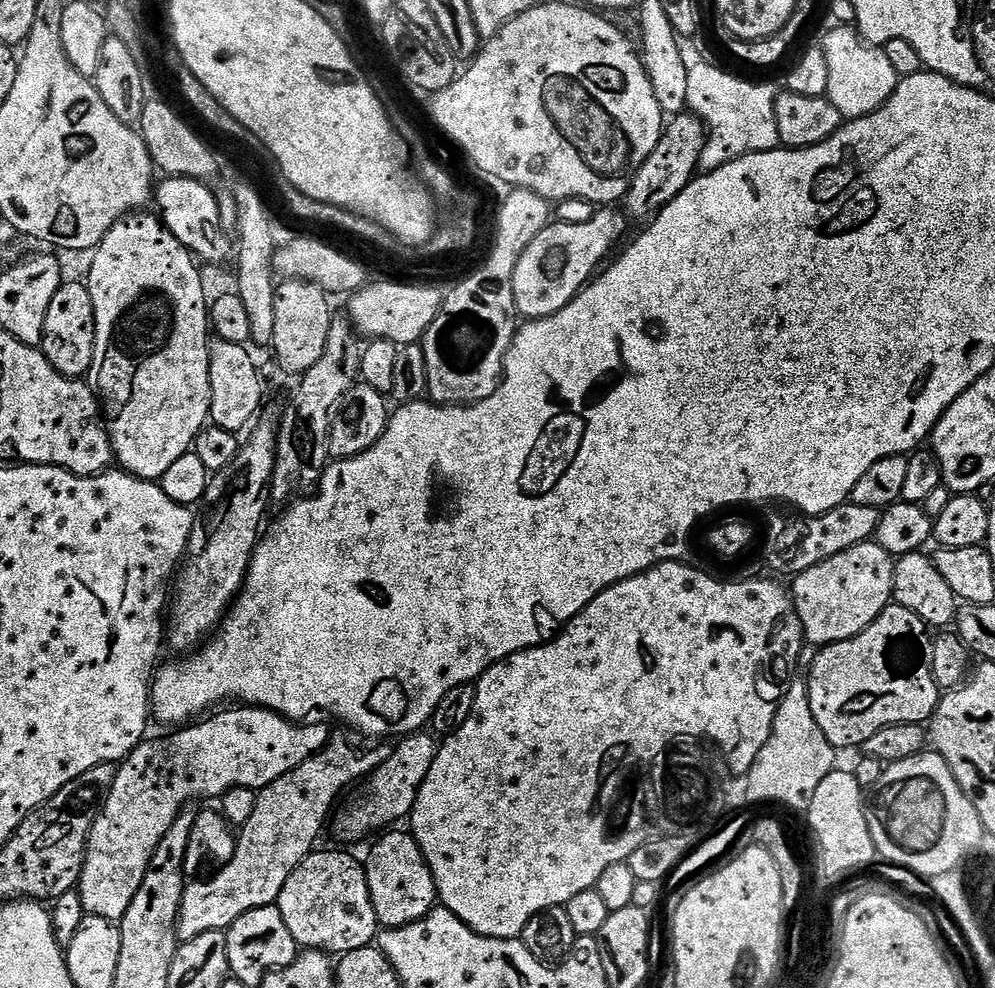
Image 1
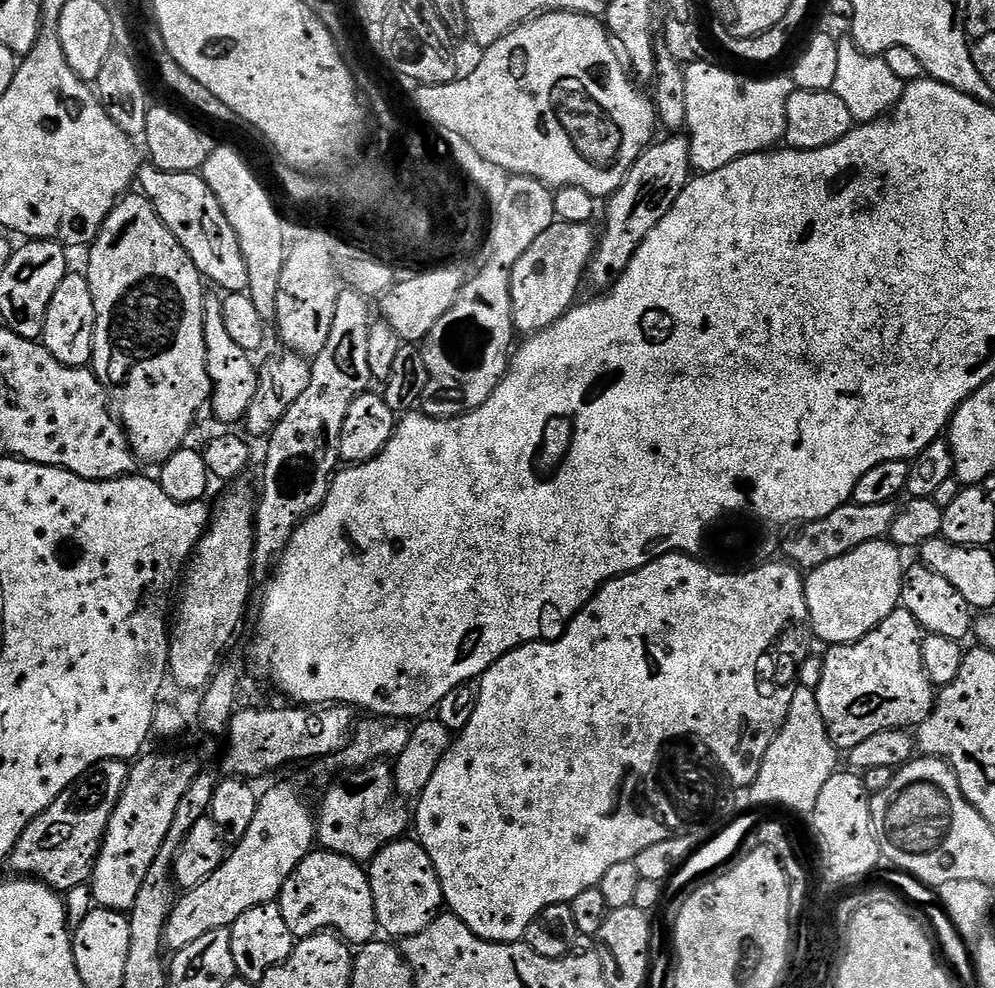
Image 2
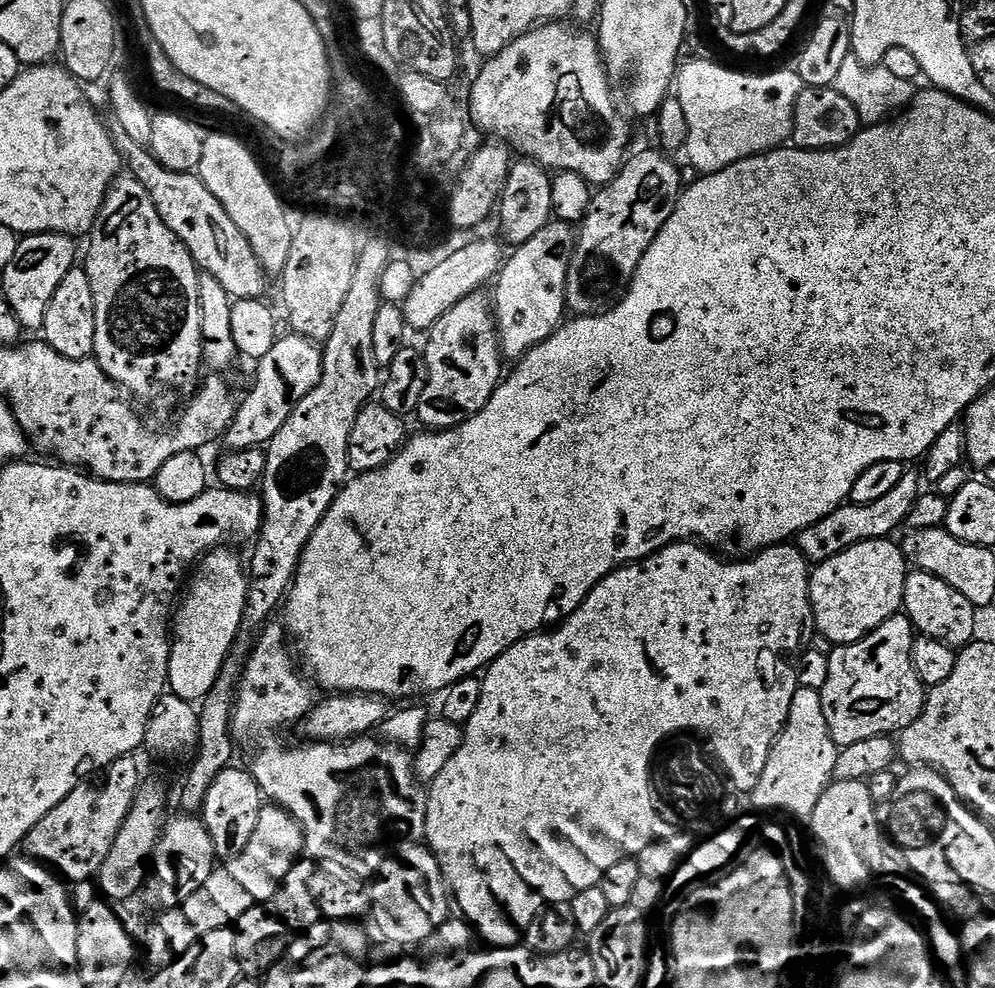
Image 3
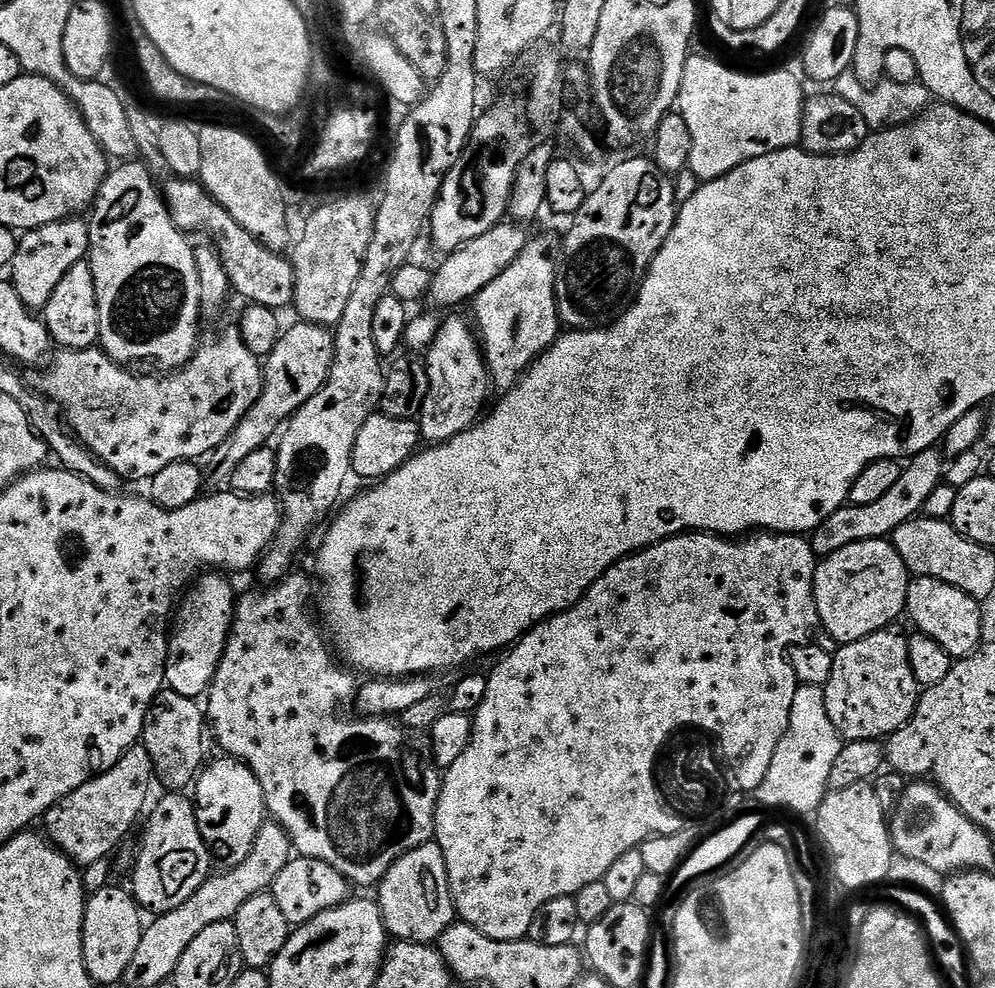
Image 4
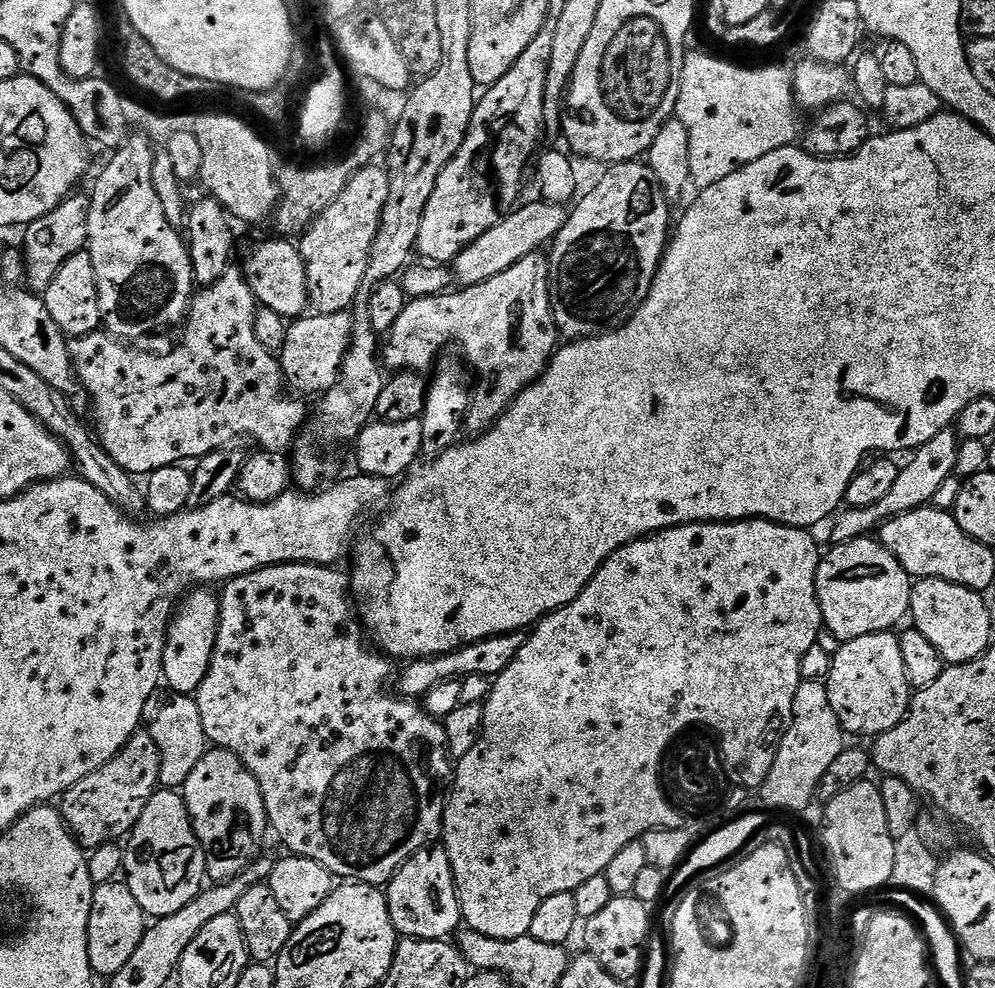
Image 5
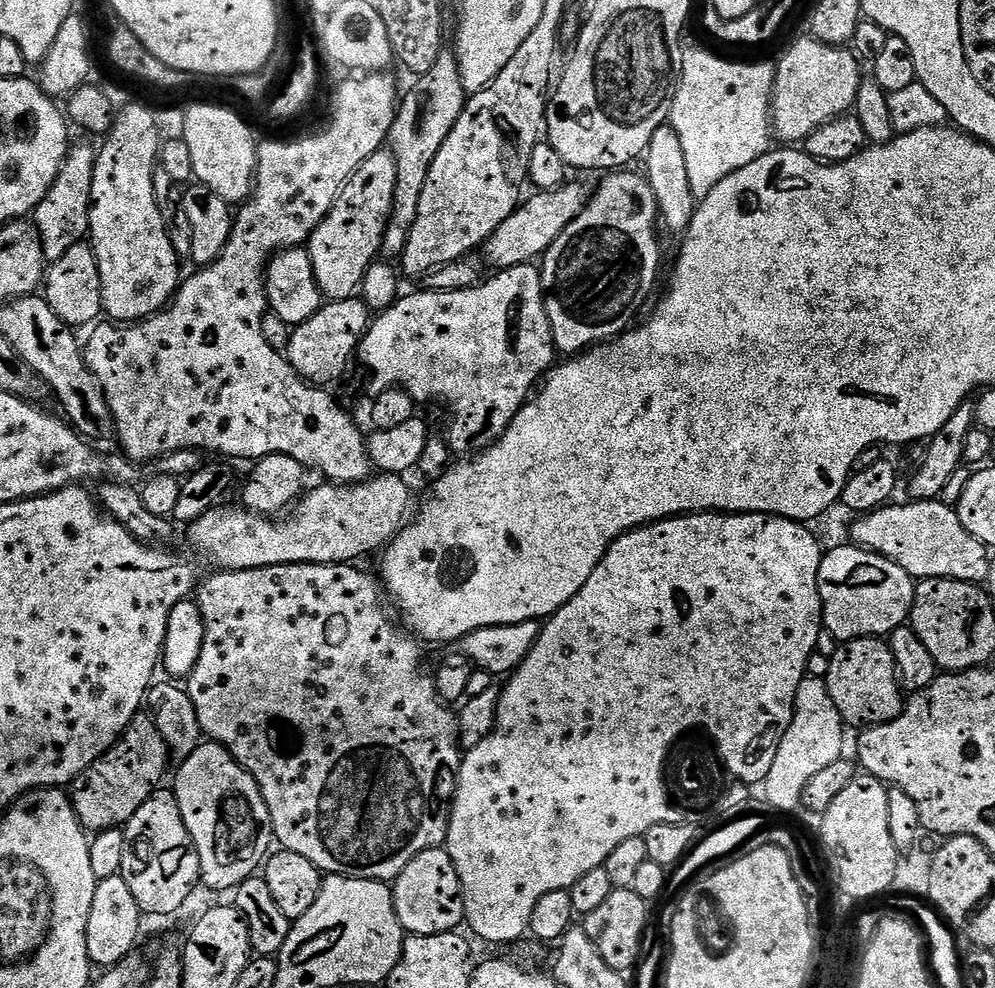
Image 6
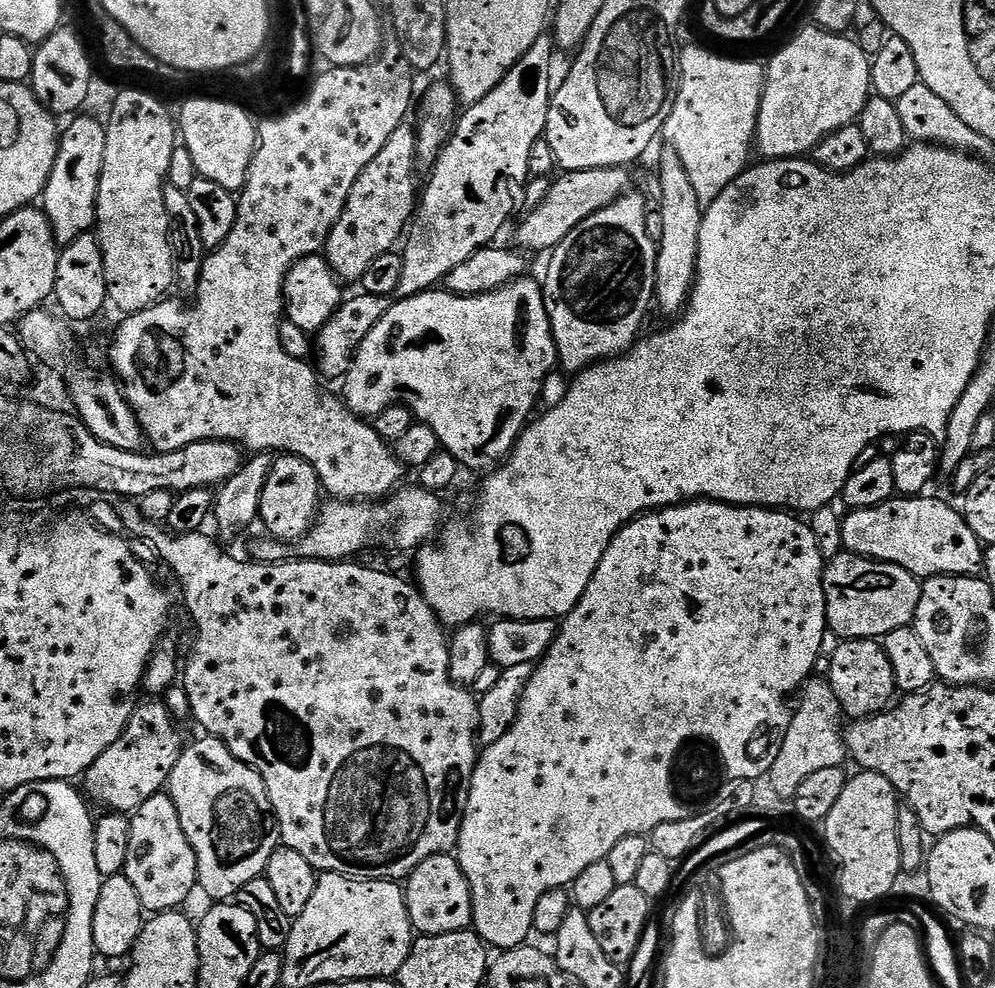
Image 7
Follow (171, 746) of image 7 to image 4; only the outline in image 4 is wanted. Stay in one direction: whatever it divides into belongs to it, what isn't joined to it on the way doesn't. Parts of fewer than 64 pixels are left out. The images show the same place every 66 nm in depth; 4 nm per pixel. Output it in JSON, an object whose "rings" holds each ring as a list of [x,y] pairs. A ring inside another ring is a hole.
{"rings":[[[137,742],[133,748],[126,750],[126,754],[122,754],[114,767],[93,776],[91,780],[78,786],[78,790],[62,797],[52,809],[44,813],[42,824],[48,827],[46,835],[60,851],[69,856],[73,864],[99,865],[103,856],[110,855],[131,834],[136,819],[138,824],[145,815],[146,805],[149,803],[148,787],[153,784],[150,754],[142,743]]]}

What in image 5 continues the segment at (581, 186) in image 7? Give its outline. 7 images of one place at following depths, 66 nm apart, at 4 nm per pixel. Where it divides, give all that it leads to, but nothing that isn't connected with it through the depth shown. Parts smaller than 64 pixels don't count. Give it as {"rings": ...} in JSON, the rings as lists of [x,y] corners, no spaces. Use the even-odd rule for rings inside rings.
{"rings":[[[535,202],[517,207],[515,210],[501,215],[500,220],[490,230],[486,230],[476,241],[470,242],[457,254],[450,264],[457,285],[467,286],[481,284],[494,274],[502,274],[502,270],[510,270],[514,262],[526,258],[531,252],[540,252],[544,247],[551,245],[562,226],[568,221],[568,212],[561,205]]]}

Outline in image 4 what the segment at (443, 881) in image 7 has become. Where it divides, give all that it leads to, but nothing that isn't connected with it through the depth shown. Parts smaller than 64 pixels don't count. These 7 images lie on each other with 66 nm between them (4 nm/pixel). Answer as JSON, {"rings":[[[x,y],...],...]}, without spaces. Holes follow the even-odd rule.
{"rings":[[[436,843],[423,844],[398,858],[378,885],[378,903],[389,937],[412,940],[416,944],[432,944],[457,919],[456,907],[450,894],[446,858]]]}

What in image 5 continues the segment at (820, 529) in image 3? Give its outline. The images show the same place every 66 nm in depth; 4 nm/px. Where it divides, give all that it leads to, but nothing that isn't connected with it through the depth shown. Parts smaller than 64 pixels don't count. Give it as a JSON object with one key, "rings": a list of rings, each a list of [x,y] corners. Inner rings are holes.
{"rings":[[[955,427],[943,428],[934,438],[930,438],[930,442],[915,449],[911,453],[912,461],[901,467],[898,479],[894,481],[894,487],[890,489],[890,494],[885,494],[879,502],[874,502],[874,506],[845,507],[831,521],[831,524],[833,523],[831,543],[845,544],[851,540],[871,537],[880,525],[886,523],[890,518],[898,514],[906,514],[910,510],[929,507],[934,494],[942,486],[942,482],[946,482],[946,478],[950,478],[955,473],[960,442],[961,437]]]}

